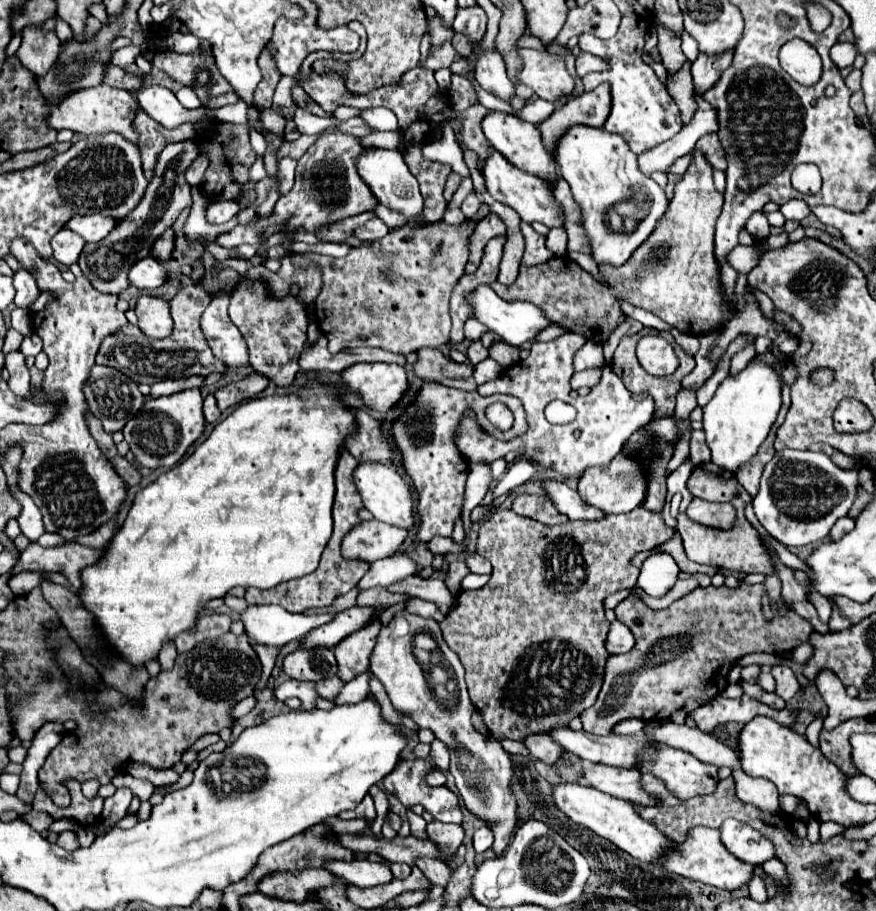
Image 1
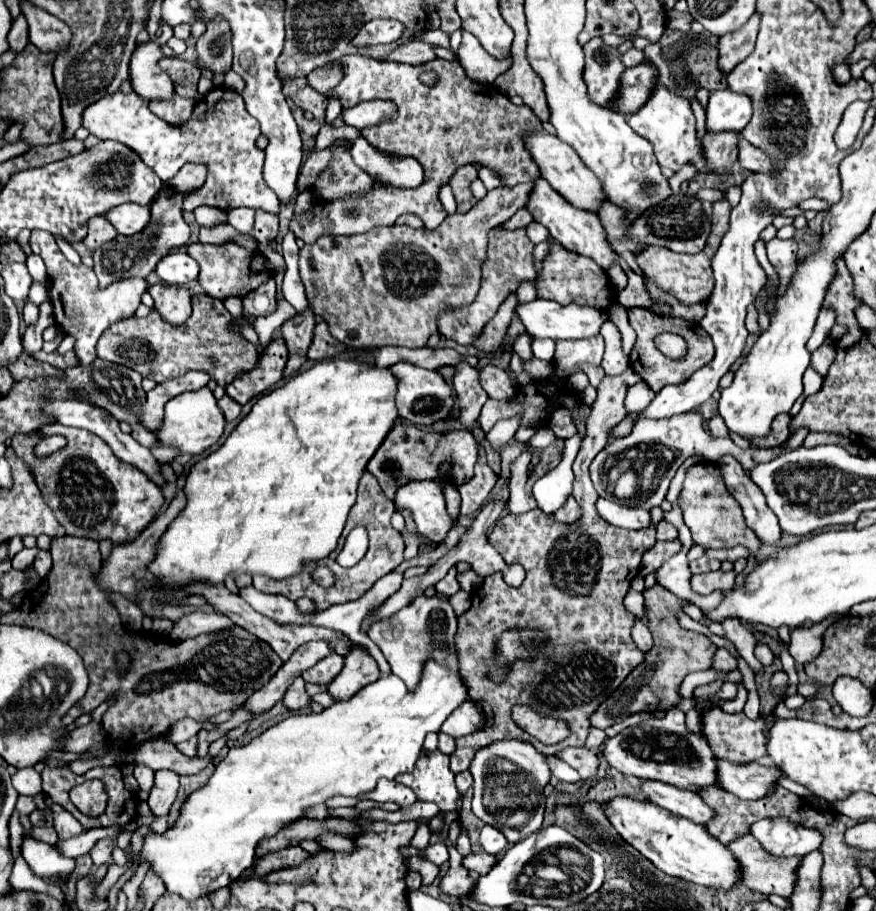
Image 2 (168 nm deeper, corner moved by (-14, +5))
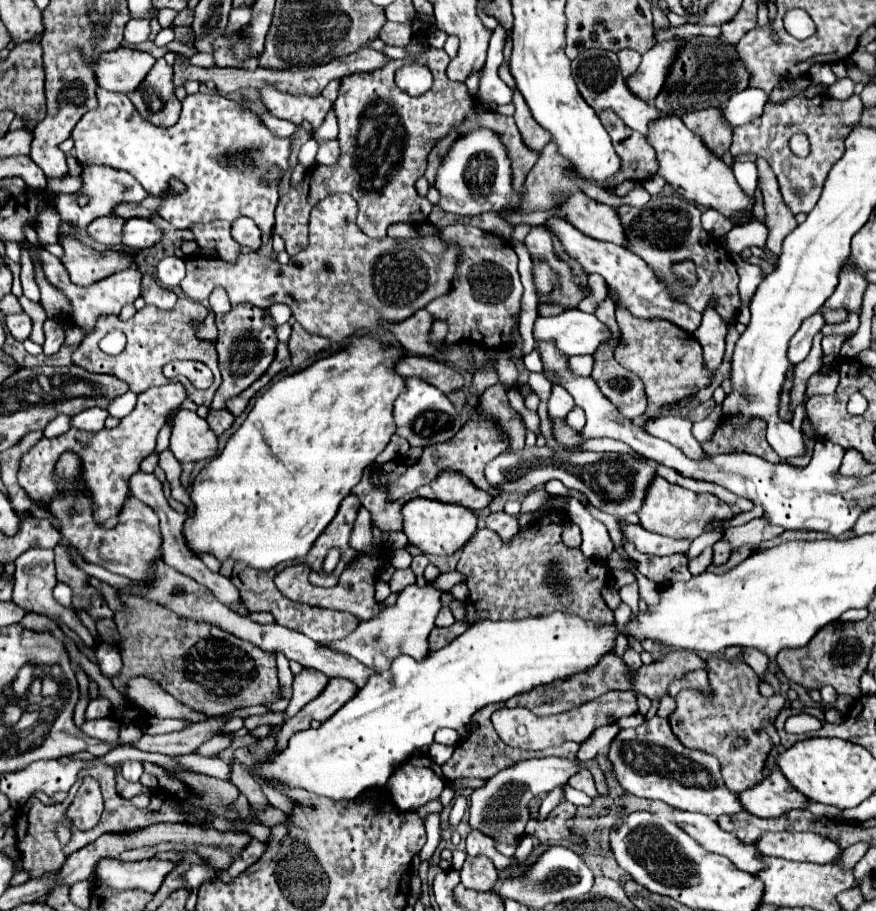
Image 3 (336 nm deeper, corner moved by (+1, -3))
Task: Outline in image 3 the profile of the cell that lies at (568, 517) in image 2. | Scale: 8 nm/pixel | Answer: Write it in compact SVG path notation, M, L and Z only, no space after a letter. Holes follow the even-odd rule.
M564 521L564 523L562 523L562 539L564 539L566 545L570 545L570 547L578 547L580 541L582 541L578 525L572 523L572 521Z

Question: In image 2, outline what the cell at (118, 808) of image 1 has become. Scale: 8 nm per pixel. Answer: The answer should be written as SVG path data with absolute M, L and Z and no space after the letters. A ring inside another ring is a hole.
M135 765L135 779L139 781L141 791L149 791L153 787L153 771L147 769L147 765Z

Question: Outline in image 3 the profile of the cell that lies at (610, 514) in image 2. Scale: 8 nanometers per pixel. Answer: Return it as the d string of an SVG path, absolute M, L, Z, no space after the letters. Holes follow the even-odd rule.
M618 523L622 537L626 541L632 541L638 551L650 553L650 555L672 555L672 553L686 553L690 547L690 541L676 541L672 537L664 537L658 533L650 533L642 529L642 525L628 525Z

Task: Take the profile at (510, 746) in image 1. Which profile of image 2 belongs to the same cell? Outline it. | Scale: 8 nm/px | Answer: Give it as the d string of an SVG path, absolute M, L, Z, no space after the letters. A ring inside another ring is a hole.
M547 757L547 759L551 759L553 777L557 777L557 779L561 779L561 781L565 781L565 783L577 783L577 781L581 781L579 773L575 773L575 769L571 769L571 767L569 767L567 763L563 763L561 759L557 759L557 757Z

